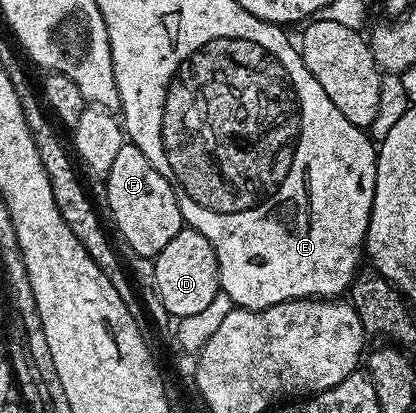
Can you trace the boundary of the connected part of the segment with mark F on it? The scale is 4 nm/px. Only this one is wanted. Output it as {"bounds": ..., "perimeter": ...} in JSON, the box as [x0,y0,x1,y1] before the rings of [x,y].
{"bounds":[105,142,185,257],"perimeter":[[[124,142],[123,148],[117,153],[113,161],[113,169],[105,176],[107,183],[107,207],[115,218],[115,227],[123,234],[123,239],[139,255],[154,257],[177,237],[177,233],[185,226],[183,214],[177,205],[175,190],[169,185],[157,169],[137,149],[135,144]]]}

